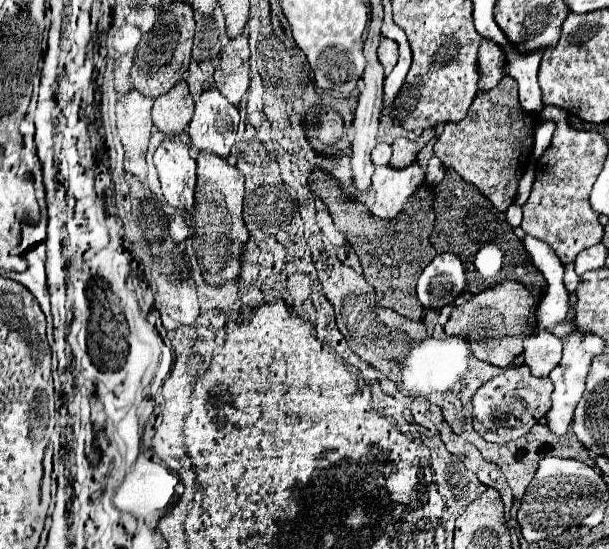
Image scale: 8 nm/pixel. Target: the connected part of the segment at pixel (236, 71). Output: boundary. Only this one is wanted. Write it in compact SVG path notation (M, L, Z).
M247 32L239 34L239 38L229 40L217 58L215 68L215 88L235 106L239 106L241 98L249 88L249 46Z

